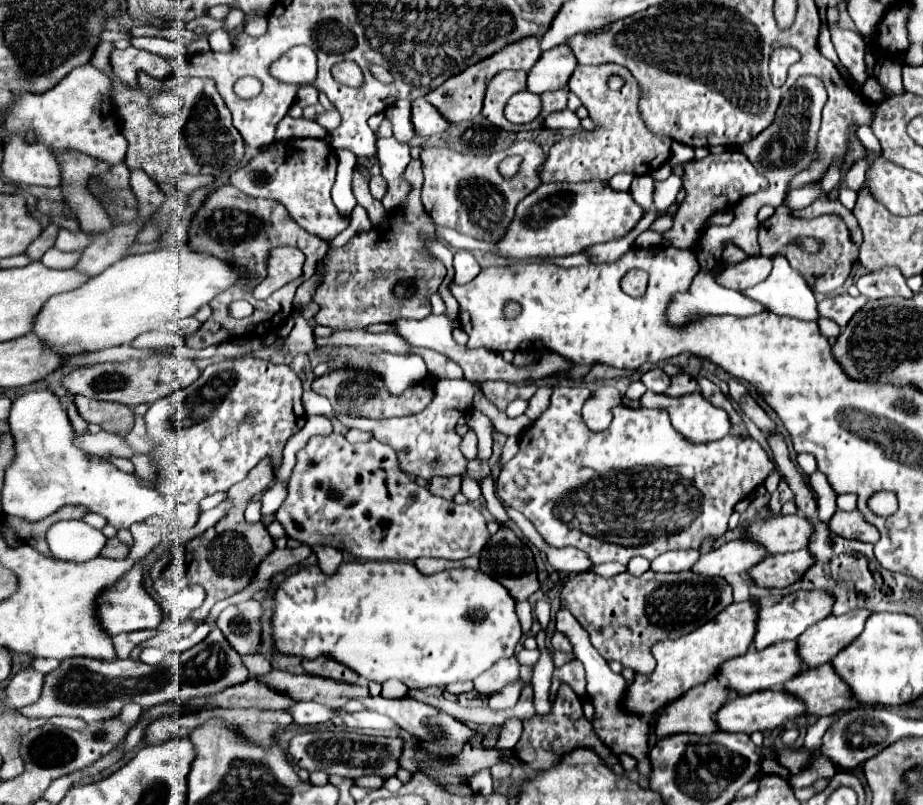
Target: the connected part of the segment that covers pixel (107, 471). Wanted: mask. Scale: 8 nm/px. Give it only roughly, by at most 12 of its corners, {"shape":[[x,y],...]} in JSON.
{"shape":[[52,392],[18,396],[2,514],[86,506],[120,530],[164,512],[94,462]]}

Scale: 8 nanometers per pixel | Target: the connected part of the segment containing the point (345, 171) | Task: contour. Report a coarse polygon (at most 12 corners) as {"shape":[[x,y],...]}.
{"shape":[[338,152],[338,176],[332,200],[338,212],[352,216],[356,198],[352,174],[357,157]]}

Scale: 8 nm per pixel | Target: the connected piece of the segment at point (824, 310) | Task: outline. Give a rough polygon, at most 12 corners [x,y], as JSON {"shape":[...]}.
{"shape":[[864,294],[824,298],[818,308],[824,318],[846,326],[868,302]]}

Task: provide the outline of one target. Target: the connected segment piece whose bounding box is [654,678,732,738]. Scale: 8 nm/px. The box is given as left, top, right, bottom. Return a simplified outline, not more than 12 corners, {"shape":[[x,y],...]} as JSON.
{"shape":[[710,678],[666,704],[658,738],[712,734],[732,690]]}

